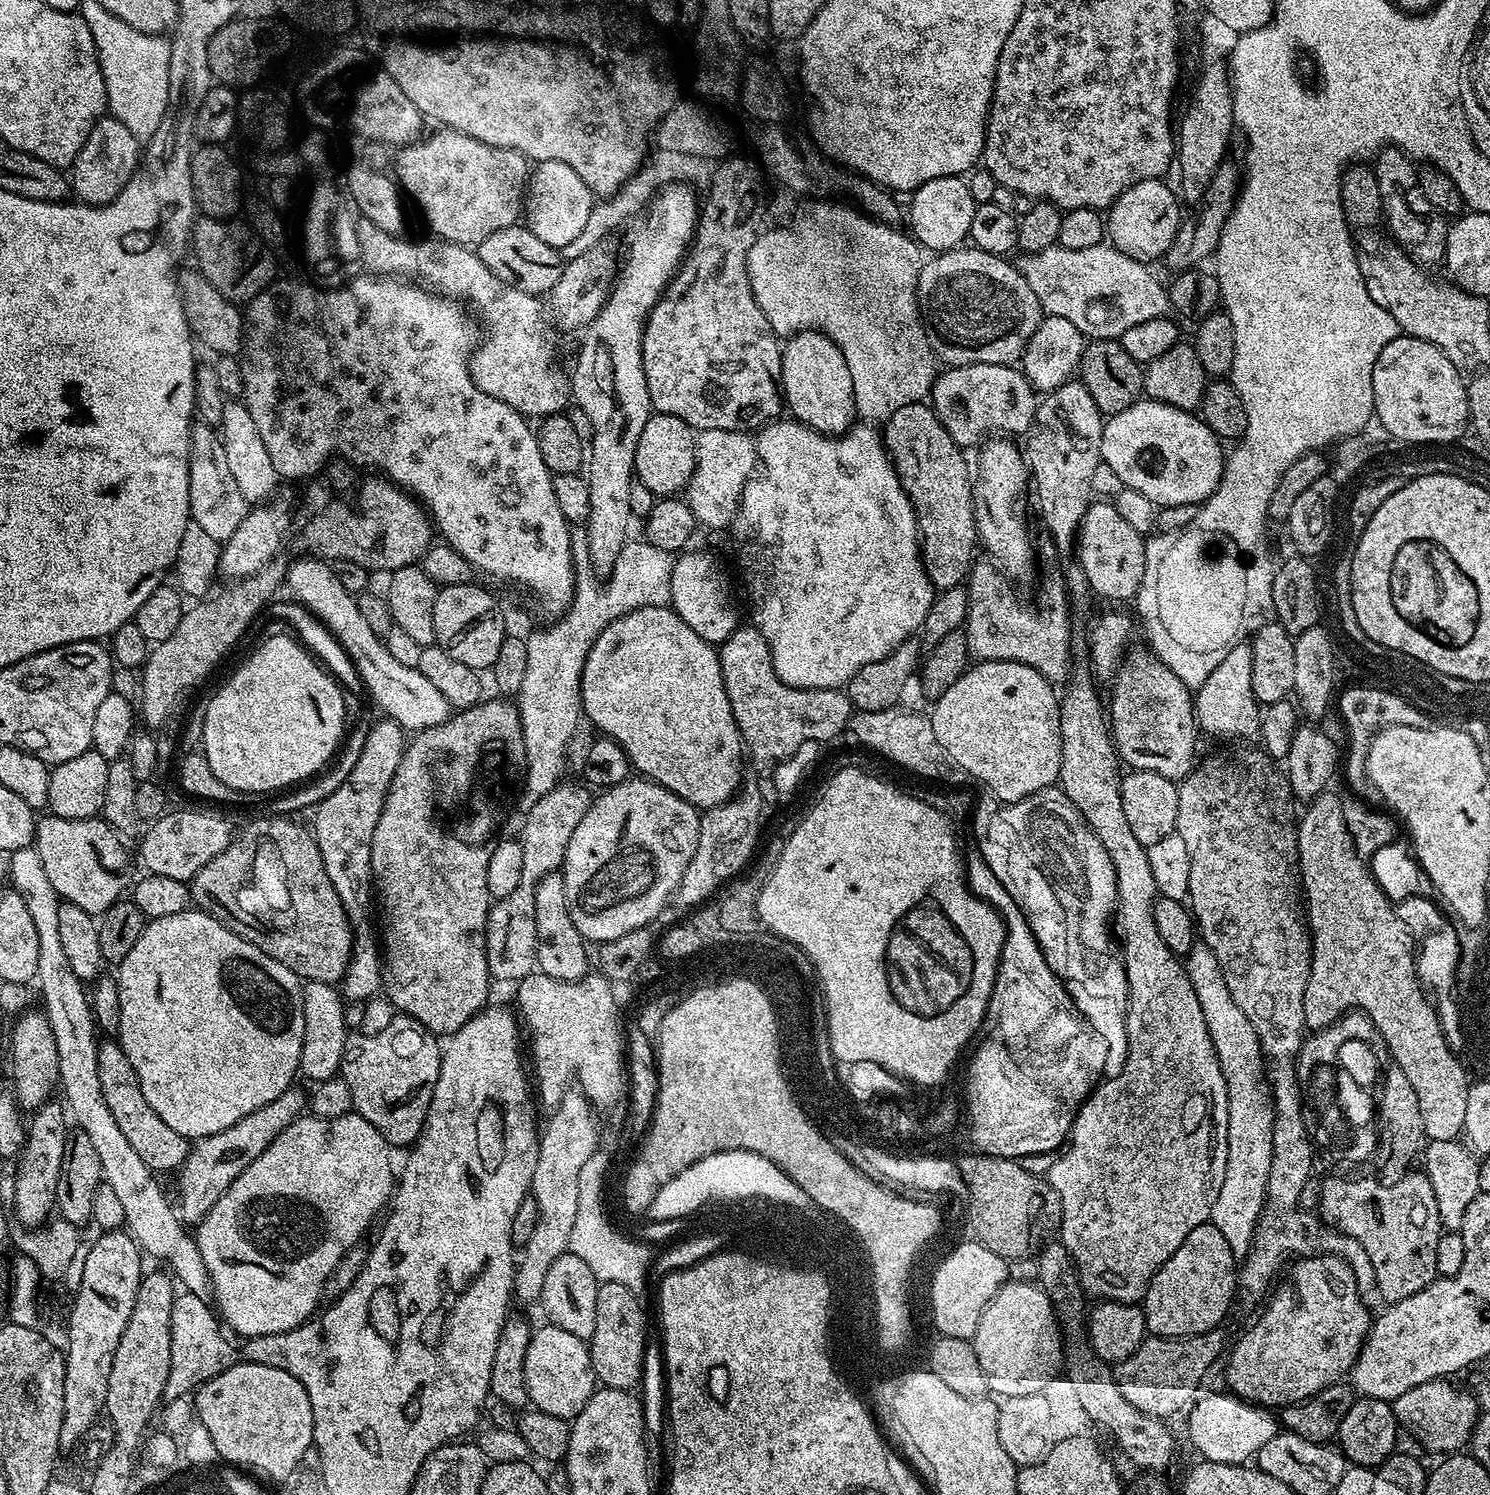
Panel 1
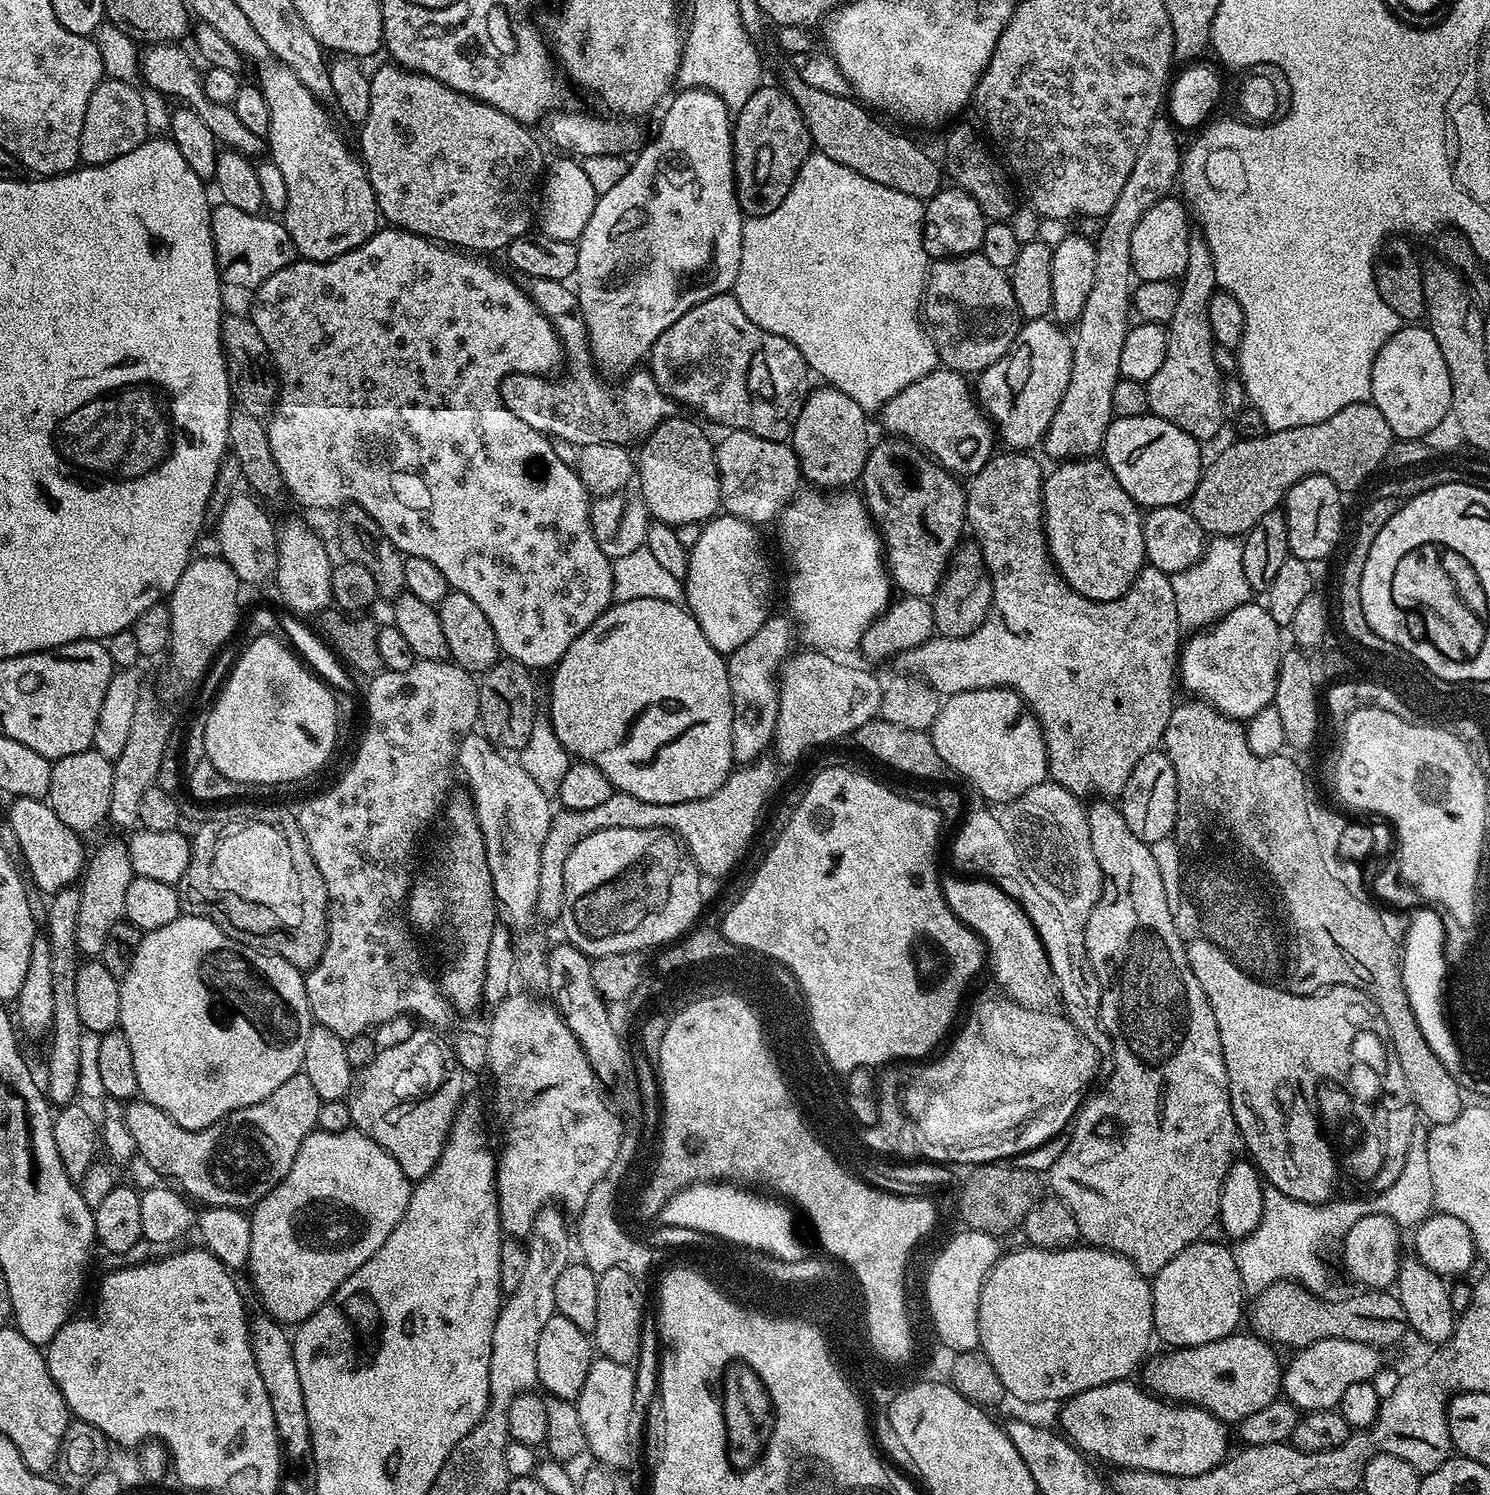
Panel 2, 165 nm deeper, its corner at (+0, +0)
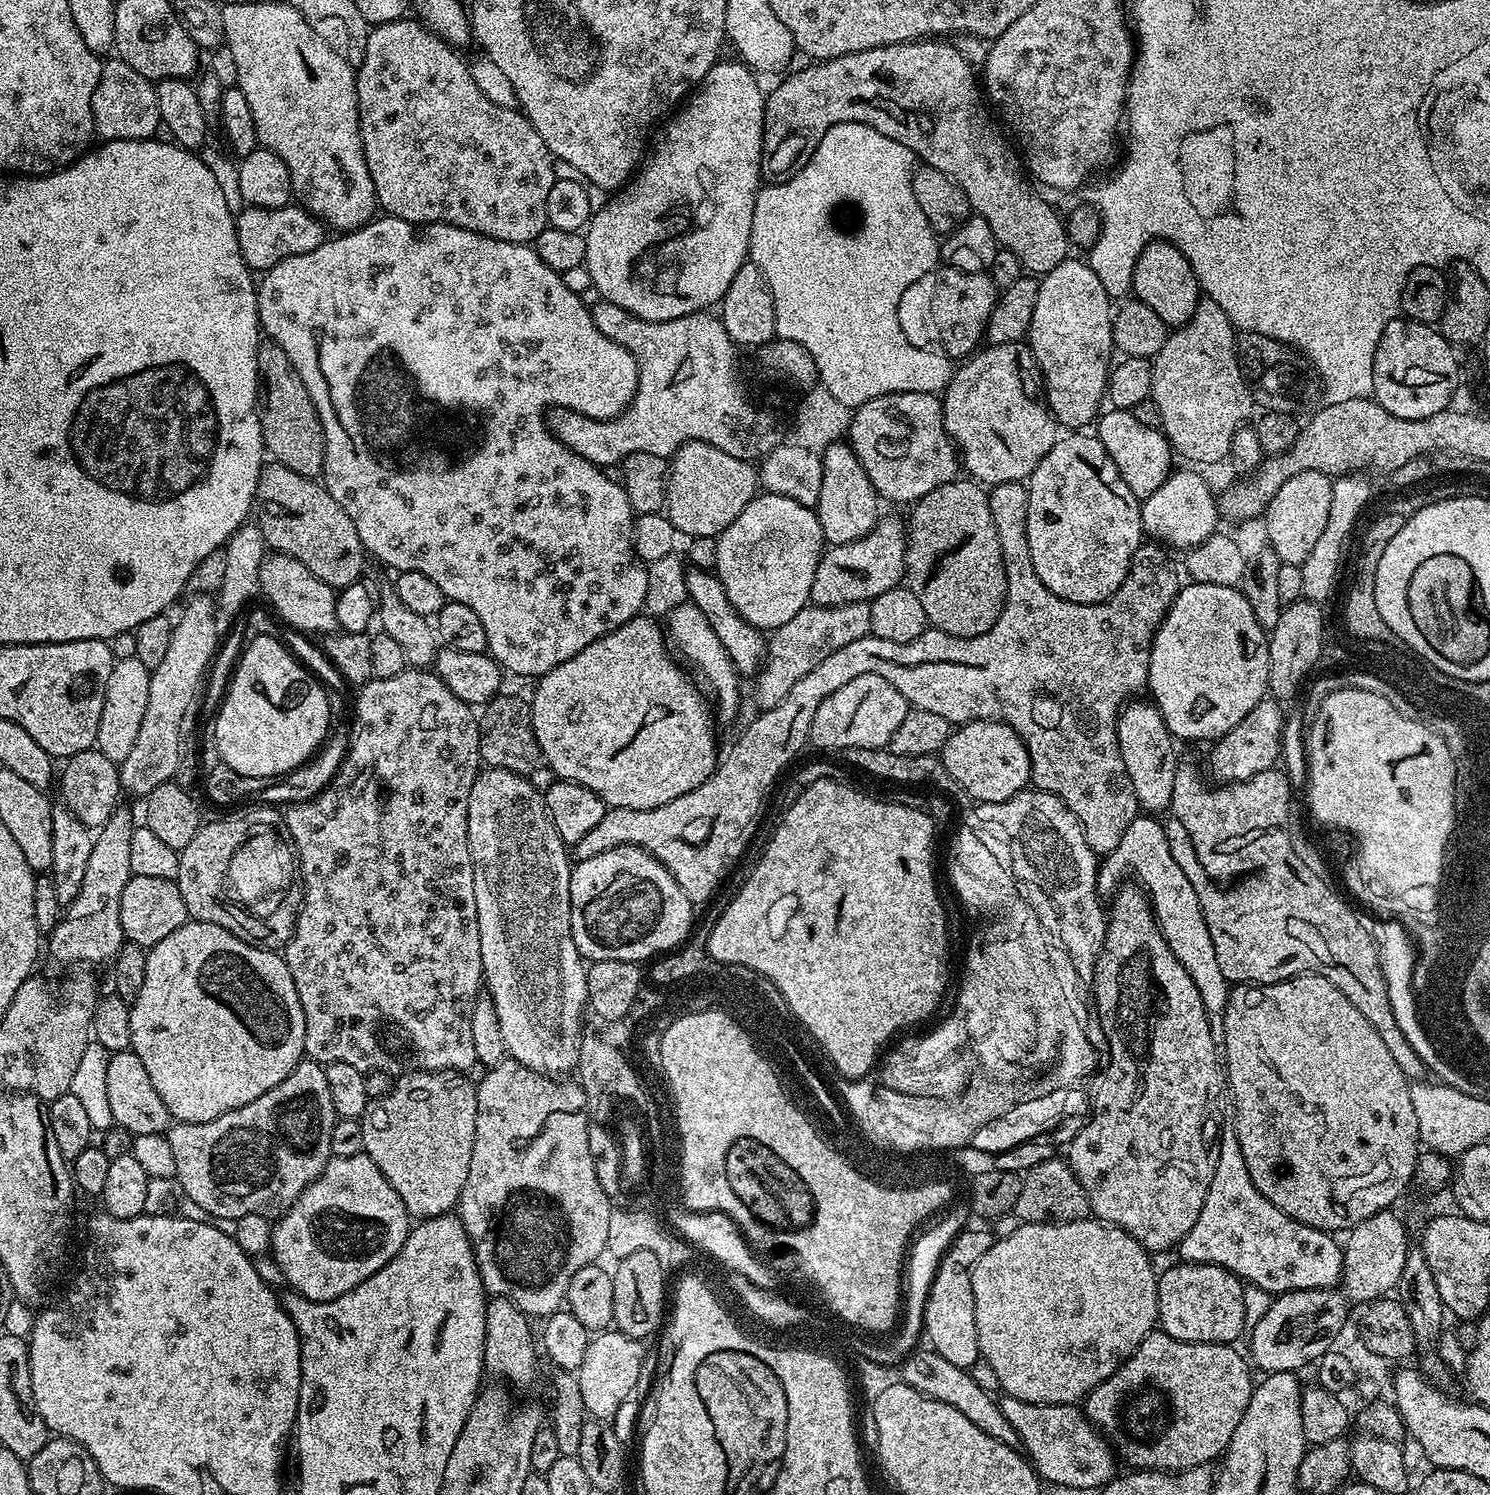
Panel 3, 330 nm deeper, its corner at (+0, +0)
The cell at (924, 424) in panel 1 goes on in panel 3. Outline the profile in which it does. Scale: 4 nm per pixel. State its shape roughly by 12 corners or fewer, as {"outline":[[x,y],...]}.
{"outline":[[881,515],[861,540],[831,545],[811,603],[871,602],[905,575],[906,524]]}

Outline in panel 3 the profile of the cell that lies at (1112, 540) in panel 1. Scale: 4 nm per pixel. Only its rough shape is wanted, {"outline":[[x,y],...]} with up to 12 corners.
{"outline":[[1064,435],[1026,481],[1042,586],[1120,589],[1141,501],[1099,435]]}

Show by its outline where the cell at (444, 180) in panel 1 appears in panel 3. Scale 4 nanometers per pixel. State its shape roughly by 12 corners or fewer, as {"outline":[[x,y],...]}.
{"outline":[[419,19],[355,69],[377,205],[532,244],[554,157]]}

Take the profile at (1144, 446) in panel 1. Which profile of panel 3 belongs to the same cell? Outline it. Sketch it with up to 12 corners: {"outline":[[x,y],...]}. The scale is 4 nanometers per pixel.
{"outline":[[1131,411],[1099,417],[1098,435],[1137,498],[1173,471],[1172,445]]}

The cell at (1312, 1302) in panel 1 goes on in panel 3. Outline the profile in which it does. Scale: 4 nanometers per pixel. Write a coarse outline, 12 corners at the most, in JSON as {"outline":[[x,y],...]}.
{"outline":[[1153,1330],[1082,1411],[1132,1470],[1219,1461],[1254,1379]]}

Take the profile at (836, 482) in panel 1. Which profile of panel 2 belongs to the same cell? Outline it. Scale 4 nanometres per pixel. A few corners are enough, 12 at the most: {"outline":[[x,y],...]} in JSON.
{"outline":[[801,490],[775,525],[809,649],[844,654],[893,599],[859,495]]}

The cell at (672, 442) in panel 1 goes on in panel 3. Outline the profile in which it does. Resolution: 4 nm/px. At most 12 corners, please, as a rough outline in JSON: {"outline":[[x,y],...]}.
{"outline":[[701,440],[670,460],[664,512],[716,537],[757,495],[759,471]]}

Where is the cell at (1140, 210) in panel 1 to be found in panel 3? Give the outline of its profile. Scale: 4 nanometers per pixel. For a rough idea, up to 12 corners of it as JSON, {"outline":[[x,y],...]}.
{"outline":[[1151,240],[1130,292],[1172,330],[1202,299],[1190,262],[1169,240]]}

